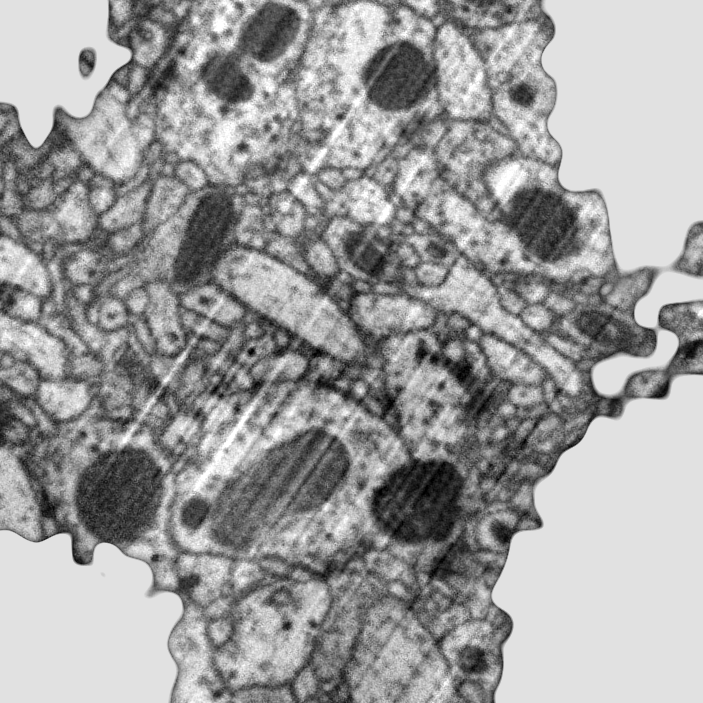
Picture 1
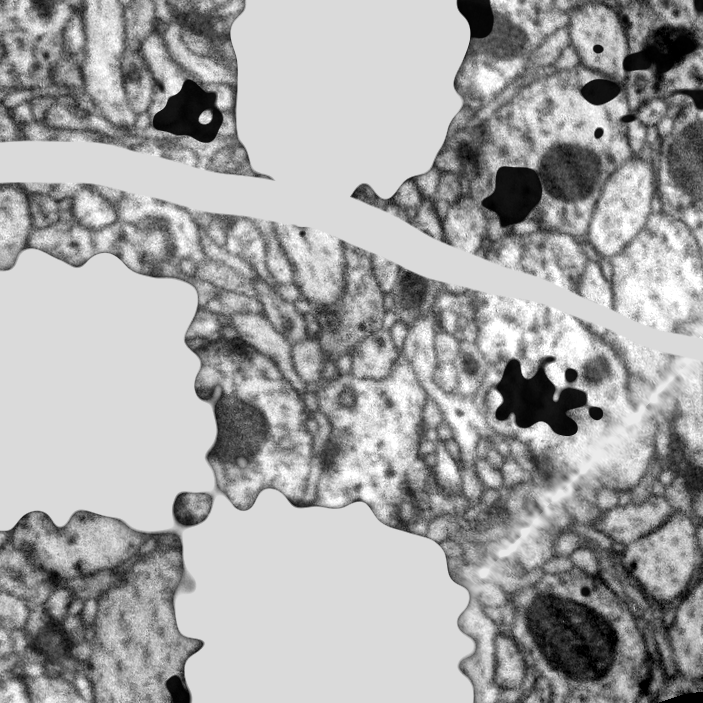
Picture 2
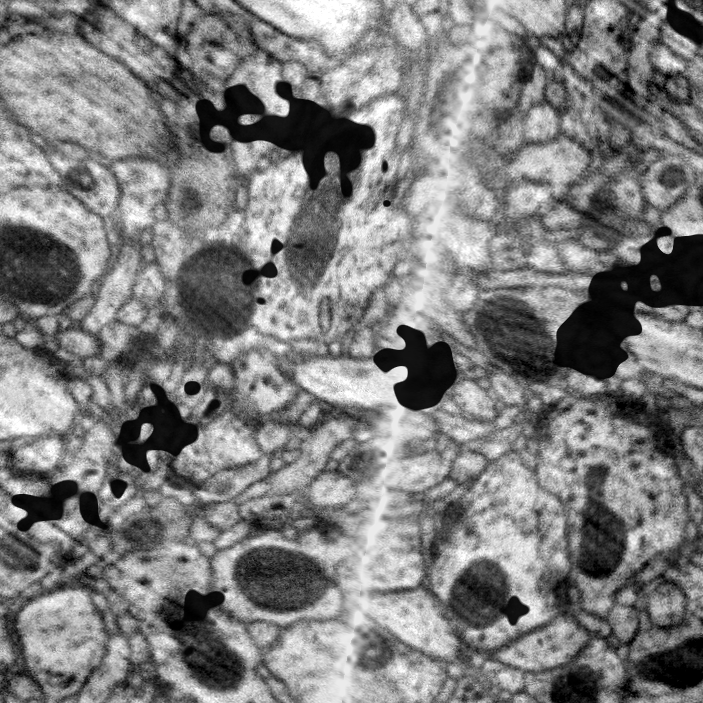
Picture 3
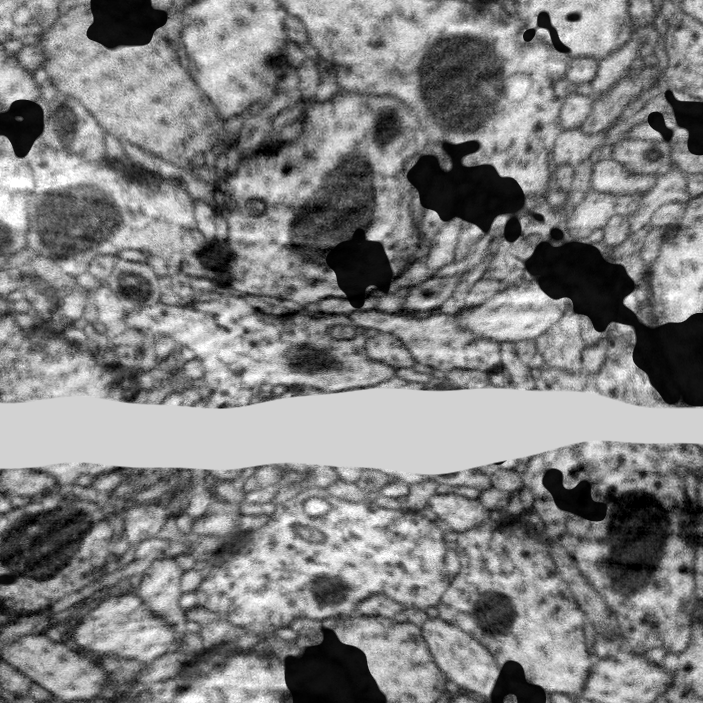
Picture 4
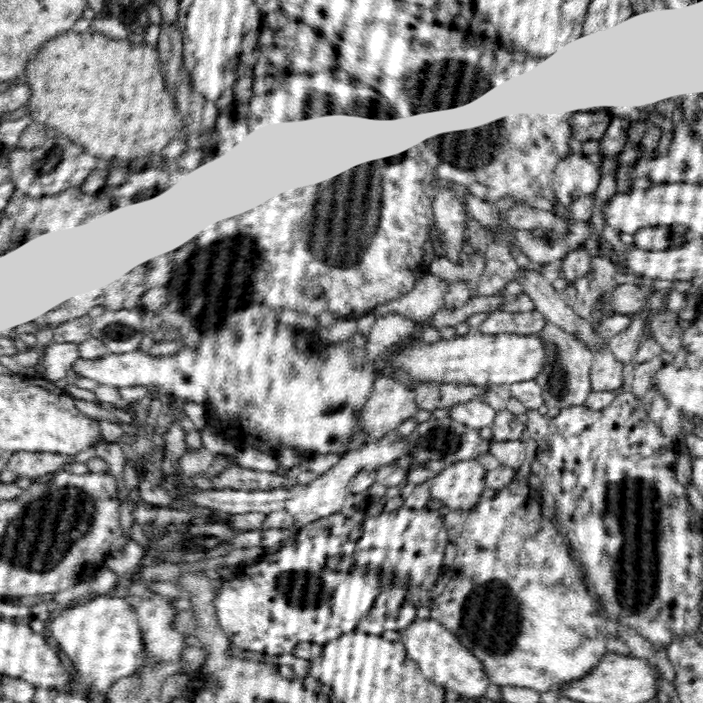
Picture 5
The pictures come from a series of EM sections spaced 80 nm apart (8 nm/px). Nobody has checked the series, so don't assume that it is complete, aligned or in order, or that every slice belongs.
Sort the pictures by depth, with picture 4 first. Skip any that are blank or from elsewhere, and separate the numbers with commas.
4, 2, 5, 1, 3

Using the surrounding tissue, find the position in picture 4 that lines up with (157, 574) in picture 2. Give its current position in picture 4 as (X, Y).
(178, 111)

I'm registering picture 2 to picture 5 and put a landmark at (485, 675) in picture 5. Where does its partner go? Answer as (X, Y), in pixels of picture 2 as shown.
(626, 170)

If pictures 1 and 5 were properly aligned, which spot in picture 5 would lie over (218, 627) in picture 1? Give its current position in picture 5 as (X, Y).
(265, 0)

